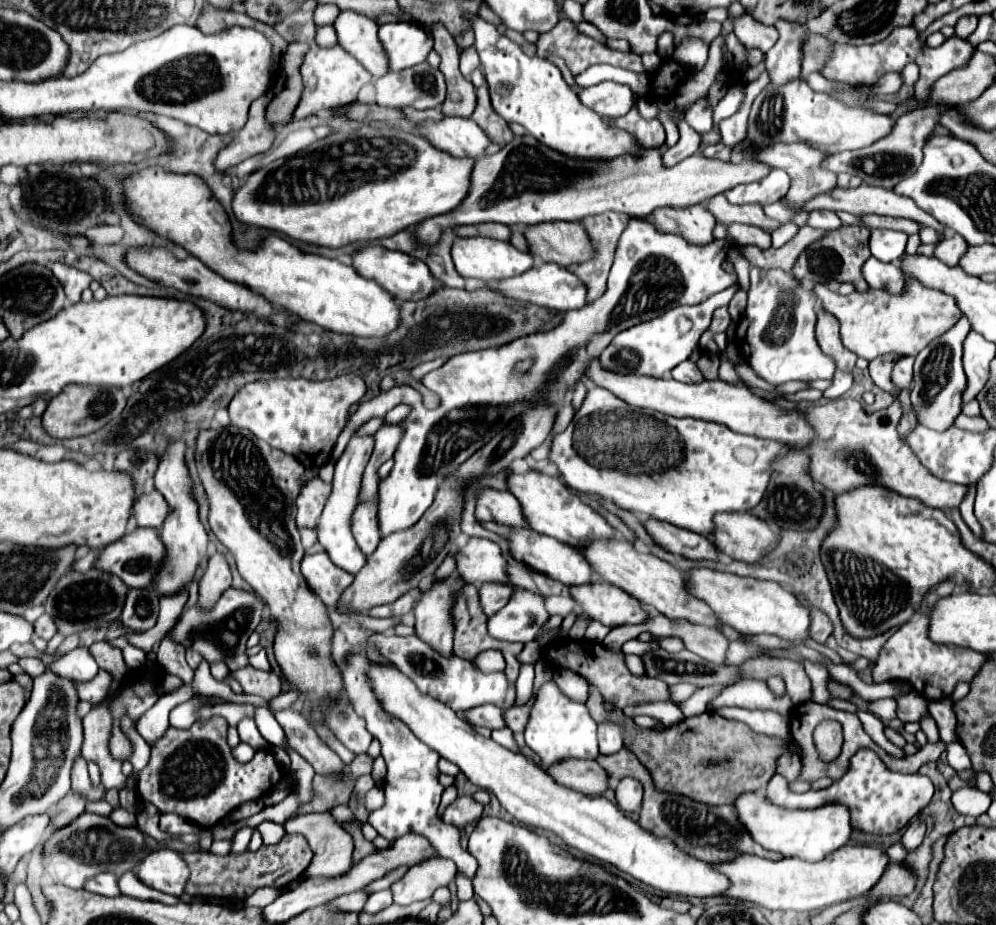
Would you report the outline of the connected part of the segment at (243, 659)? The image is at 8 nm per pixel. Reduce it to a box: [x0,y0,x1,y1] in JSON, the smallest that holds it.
[165,587,265,671]

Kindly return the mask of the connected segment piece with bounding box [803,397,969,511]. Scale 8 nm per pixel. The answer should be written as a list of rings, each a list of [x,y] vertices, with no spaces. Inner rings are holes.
[[[849,397],[809,407],[803,413],[807,419],[811,419],[811,425],[817,431],[815,443],[811,443],[807,449],[811,455],[809,471],[813,479],[823,487],[835,493],[843,493],[865,485],[879,485],[903,497],[915,497],[923,505],[941,511],[959,507],[963,503],[969,491],[965,485],[955,485],[931,477],[931,473],[921,467],[919,459],[915,459],[913,451],[905,443],[899,443],[897,425],[903,413],[899,399],[895,399],[887,409],[875,413],[867,413],[859,401]]]

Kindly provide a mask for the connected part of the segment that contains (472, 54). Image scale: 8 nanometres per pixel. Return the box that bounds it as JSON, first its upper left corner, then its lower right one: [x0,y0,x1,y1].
[461,47,479,77]

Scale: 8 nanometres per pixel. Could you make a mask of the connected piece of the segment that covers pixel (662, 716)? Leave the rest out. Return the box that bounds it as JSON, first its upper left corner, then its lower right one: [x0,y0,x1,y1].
[623,703,681,727]

